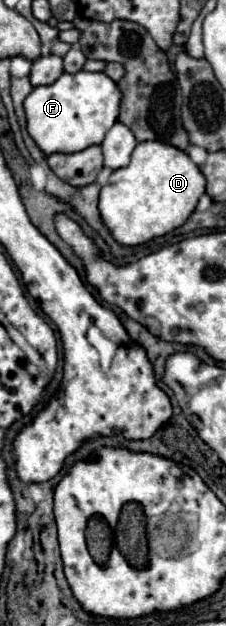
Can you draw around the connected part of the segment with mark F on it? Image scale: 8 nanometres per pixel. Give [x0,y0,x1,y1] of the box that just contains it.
[25,71,121,155]

